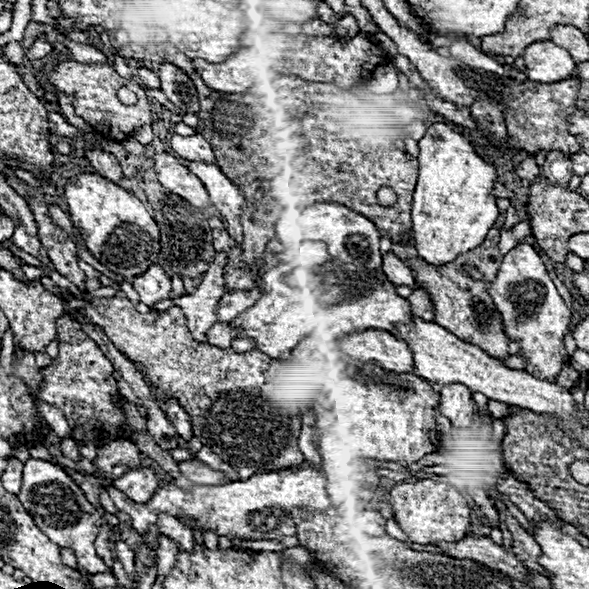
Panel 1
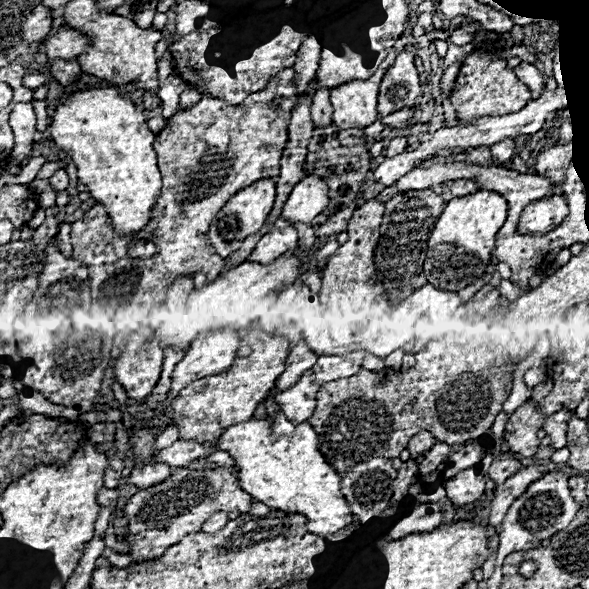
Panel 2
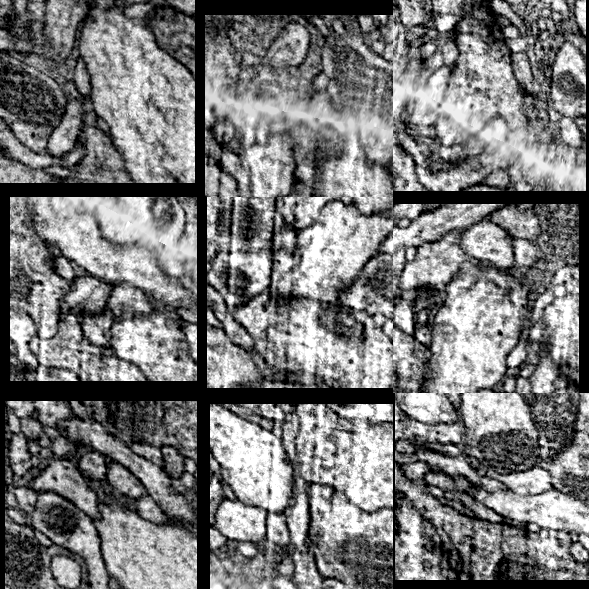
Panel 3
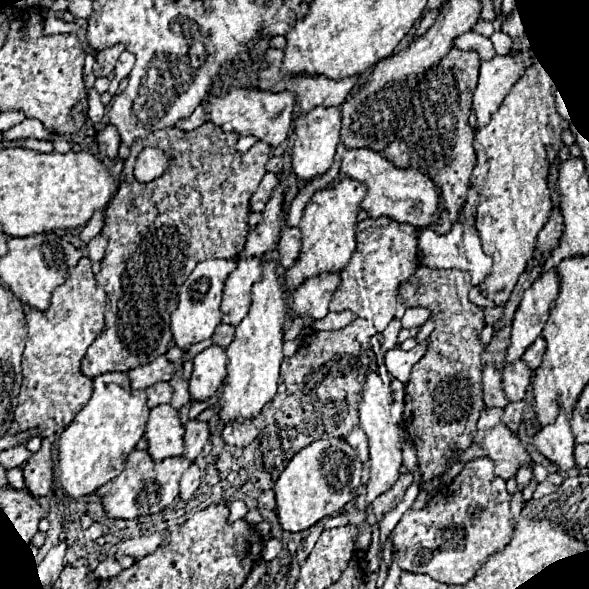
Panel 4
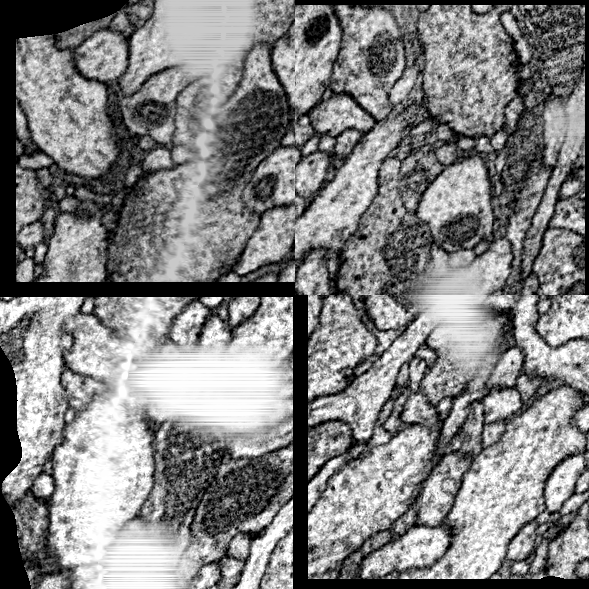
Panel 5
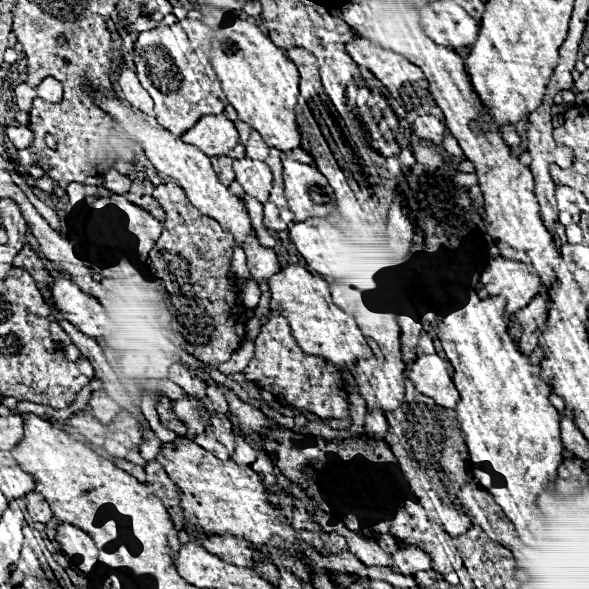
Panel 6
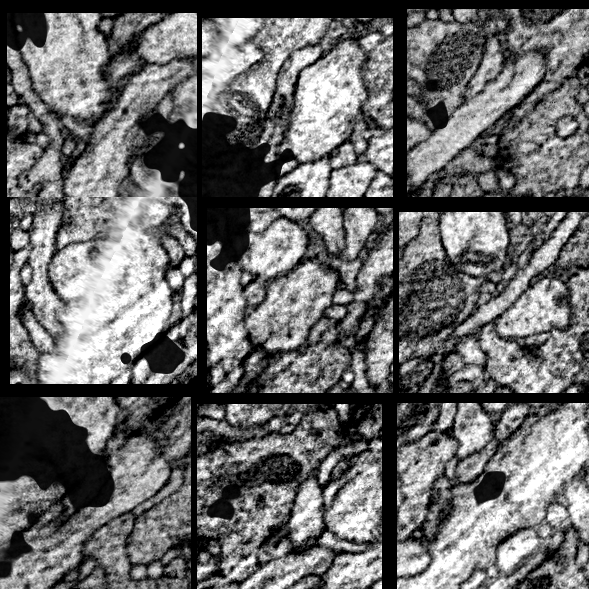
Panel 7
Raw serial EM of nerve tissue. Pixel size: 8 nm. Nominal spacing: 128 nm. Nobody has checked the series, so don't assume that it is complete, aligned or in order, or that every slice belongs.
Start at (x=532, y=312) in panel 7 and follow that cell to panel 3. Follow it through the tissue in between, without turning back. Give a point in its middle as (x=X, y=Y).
(x=551, y=510)

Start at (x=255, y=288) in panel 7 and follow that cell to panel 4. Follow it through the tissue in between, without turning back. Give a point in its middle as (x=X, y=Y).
(x=291, y=244)

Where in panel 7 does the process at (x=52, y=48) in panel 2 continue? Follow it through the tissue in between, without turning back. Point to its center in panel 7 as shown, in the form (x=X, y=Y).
(x=185, y=33)

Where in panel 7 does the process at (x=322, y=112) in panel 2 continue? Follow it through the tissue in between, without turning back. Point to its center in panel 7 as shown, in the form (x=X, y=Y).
(x=343, y=155)

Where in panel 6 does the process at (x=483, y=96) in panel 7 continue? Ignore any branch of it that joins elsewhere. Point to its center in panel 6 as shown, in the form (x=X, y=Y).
(x=185, y=164)

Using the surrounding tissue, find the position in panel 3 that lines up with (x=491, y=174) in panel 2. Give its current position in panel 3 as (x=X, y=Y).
(x=469, y=164)

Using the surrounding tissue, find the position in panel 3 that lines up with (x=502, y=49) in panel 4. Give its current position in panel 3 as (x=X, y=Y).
(x=36, y=175)

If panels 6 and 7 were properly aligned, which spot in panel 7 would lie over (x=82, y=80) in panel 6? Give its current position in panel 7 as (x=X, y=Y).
(x=524, y=79)

